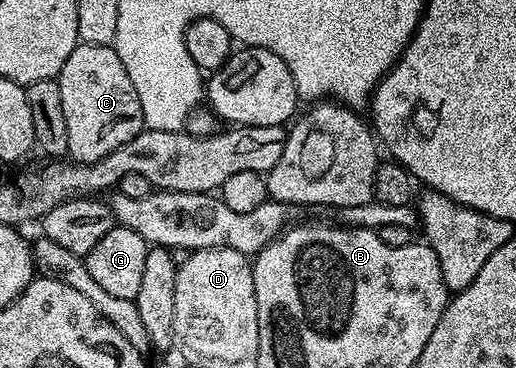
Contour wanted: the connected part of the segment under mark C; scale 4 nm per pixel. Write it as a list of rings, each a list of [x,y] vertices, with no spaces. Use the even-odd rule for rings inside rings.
[[[78,42],[77,47],[67,57],[61,74],[56,78],[63,97],[63,118],[67,121],[68,158],[75,163],[94,163],[99,157],[107,157],[107,153],[115,153],[119,145],[127,145],[131,137],[146,130],[143,121],[143,105],[139,105],[139,93],[135,93],[135,85],[127,69],[123,69],[123,61],[119,61],[119,53],[112,46],[87,45]]]

